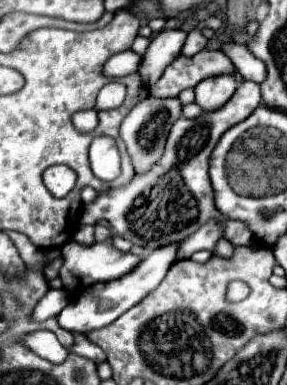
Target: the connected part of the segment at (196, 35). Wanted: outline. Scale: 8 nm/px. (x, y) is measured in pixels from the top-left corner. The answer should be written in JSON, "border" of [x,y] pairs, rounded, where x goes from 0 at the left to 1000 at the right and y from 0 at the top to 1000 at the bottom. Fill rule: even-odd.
{"border":[[[690,62],[676,78],[655,83],[648,114],[641,114],[641,125],[634,125],[634,140],[641,140],[641,145],[676,145],[676,140],[690,140],[697,130],[718,125],[718,99],[711,99],[711,88],[704,88],[704,73],[711,73],[711,62]]]}

